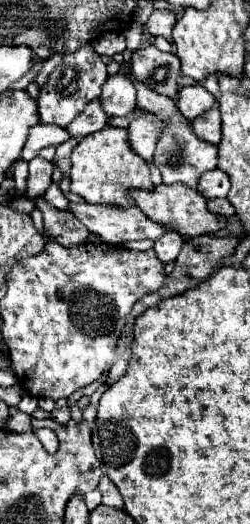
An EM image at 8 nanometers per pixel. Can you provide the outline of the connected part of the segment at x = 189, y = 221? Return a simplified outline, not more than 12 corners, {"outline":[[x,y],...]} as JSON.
{"outline":[[185,184],[131,190],[155,222],[185,238],[211,234],[225,216]]}

